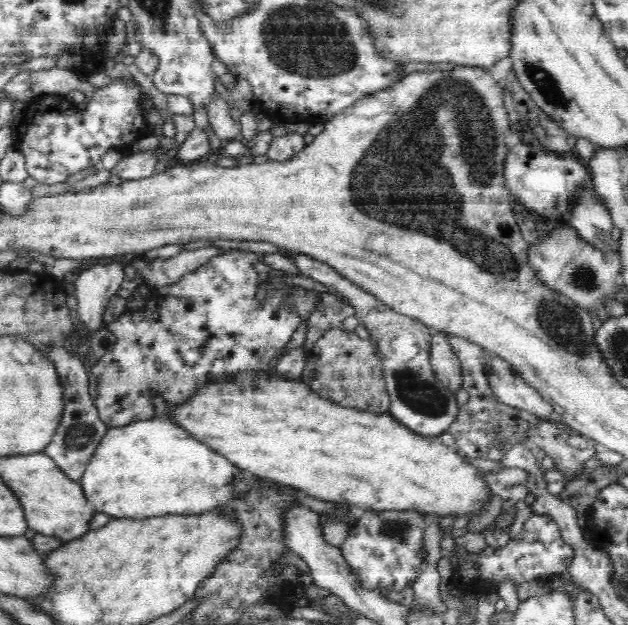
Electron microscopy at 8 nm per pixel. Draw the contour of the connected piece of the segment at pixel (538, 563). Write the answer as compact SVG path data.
M533 514L525 521L520 539L510 539L507 545L494 549L486 547L480 553L470 553L456 547L456 553L446 554L456 568L460 564L476 564L480 568L478 577L469 584L457 584L456 587L463 594L482 596L498 590L500 584L508 579L516 586L532 580L540 581L546 577L562 574L569 570L575 556L574 547L563 541L563 534L559 525L547 514Z

